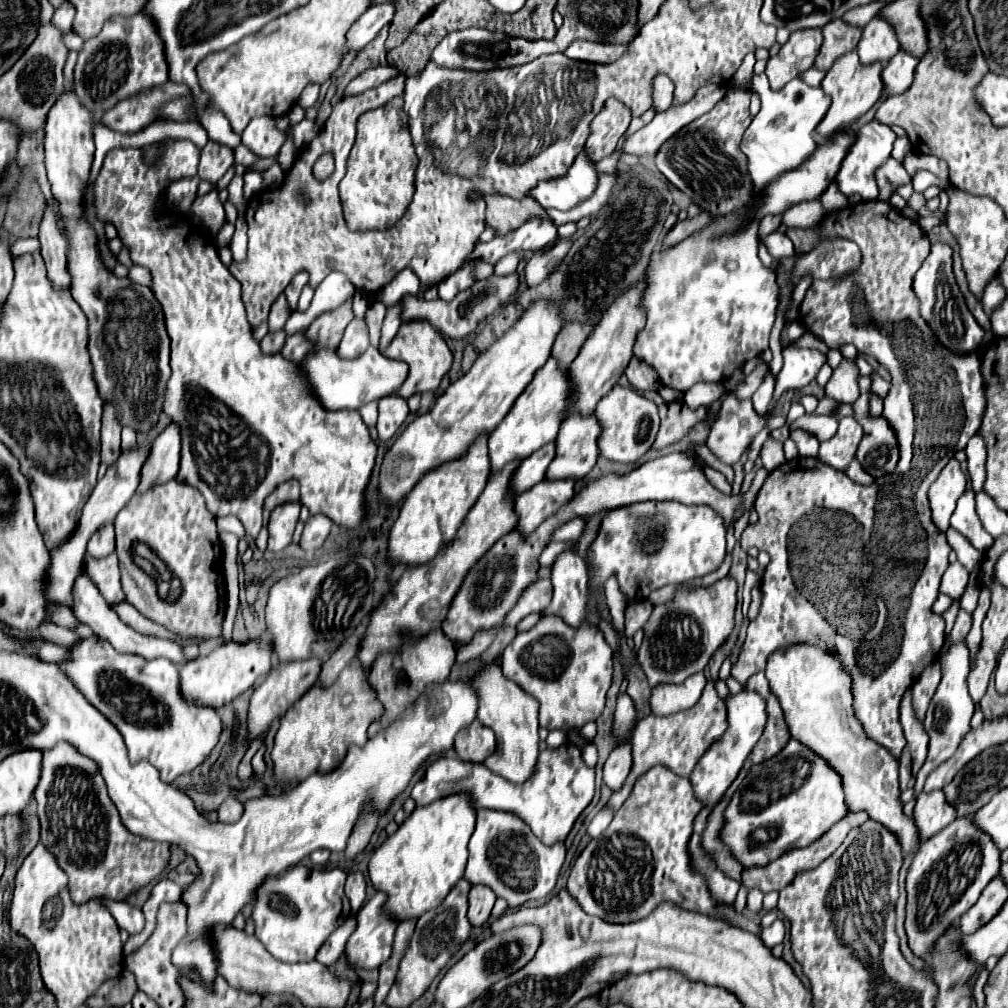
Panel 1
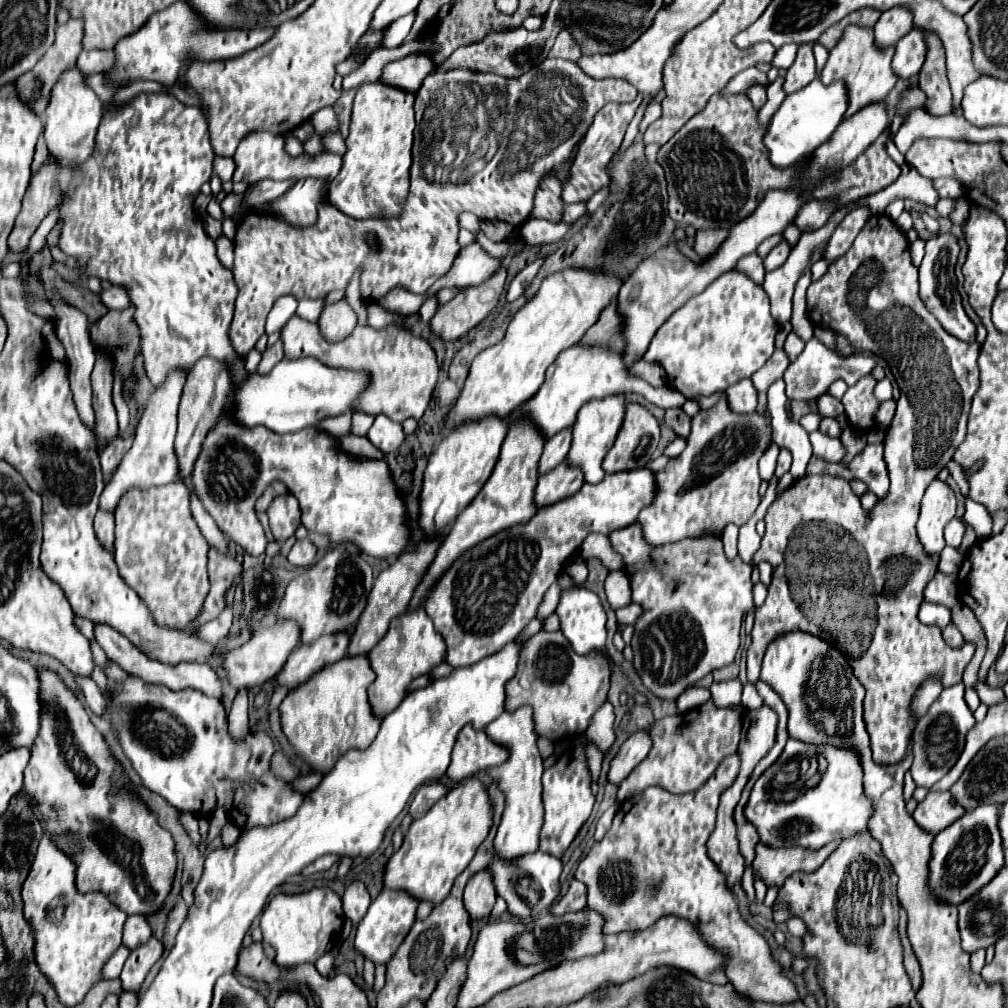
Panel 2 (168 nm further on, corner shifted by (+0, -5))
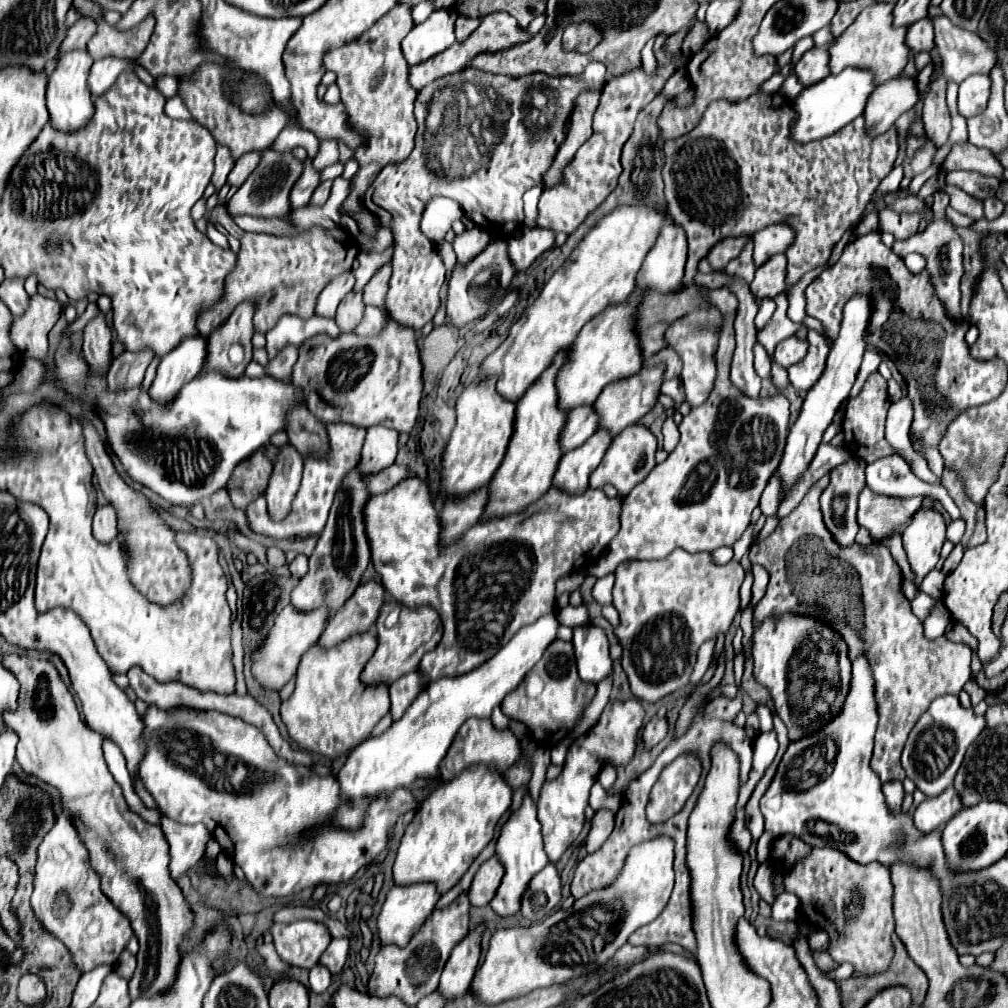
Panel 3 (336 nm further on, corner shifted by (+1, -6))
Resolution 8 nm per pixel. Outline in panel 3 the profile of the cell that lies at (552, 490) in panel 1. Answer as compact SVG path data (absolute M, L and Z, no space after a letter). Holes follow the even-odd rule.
M595 432L585 444L563 454L553 478L553 486L567 490L569 494L583 492L589 486L589 474L601 464L613 436L609 432Z

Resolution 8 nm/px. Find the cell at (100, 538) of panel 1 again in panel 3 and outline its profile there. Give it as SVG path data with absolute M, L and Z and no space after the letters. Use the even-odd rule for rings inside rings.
M110 504L96 509L93 517L92 533L99 542L115 540L118 535L118 523L116 512Z

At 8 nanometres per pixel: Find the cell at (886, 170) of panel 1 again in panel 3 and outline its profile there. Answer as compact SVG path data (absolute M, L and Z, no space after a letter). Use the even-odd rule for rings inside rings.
M759 92L737 104L729 104L725 100L713 102L693 132L665 142L663 180L667 214L677 226L685 228L689 240L683 286L693 282L697 264L707 258L709 248L719 240L729 236L753 236L755 232L781 222L795 230L795 240L785 250L787 284L793 288L807 270L827 264L833 246L863 218L865 204L873 198L877 184L893 170L899 152L895 126L871 138L865 130L863 116L859 116L841 128L841 132L835 132L825 140L793 144L793 140L789 140L789 124L793 124L793 102L779 92Z

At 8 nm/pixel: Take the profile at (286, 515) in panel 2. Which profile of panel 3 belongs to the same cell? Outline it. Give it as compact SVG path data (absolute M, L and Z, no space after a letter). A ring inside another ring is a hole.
M291 444L279 448L269 478L269 486L265 490L269 514L273 520L279 522L289 514L293 496L297 494L297 486L301 482L301 472L303 472L303 456Z

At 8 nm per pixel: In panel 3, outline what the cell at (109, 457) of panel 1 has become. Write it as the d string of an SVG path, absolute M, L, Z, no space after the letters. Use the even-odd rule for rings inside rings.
M97 314L83 330L83 356L99 374L111 364L111 330L103 314Z

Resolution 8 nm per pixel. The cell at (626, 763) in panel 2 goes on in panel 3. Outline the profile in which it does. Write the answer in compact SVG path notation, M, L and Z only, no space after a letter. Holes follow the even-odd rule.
M653 718L651 722L647 722L645 724L645 728L643 728L643 742L647 744L647 746L655 746L655 744L659 744L665 736L667 736L667 732L669 732L669 724L667 724L667 718Z

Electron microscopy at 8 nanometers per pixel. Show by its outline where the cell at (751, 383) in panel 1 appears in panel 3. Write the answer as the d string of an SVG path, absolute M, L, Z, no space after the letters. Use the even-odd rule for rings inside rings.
M791 336L791 338L787 338L787 340L783 340L783 342L777 344L777 348L775 348L775 360L783 368L789 368L789 366L797 364L799 360L803 360L805 354L807 354L807 350L809 350L807 338L799 340L799 338Z

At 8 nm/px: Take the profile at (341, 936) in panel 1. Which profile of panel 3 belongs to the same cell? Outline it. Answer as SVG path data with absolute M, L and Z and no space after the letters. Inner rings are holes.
M315 966L311 968L309 972L309 986L311 986L311 992L315 994L323 994L329 986L331 986L331 974L325 966Z

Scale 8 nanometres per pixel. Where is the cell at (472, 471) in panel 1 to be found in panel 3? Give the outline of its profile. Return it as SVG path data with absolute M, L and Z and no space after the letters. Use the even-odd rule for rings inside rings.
M475 378L457 400L457 426L447 442L443 456L443 496L463 496L491 482L501 466L515 424L515 406L493 392L489 380Z

